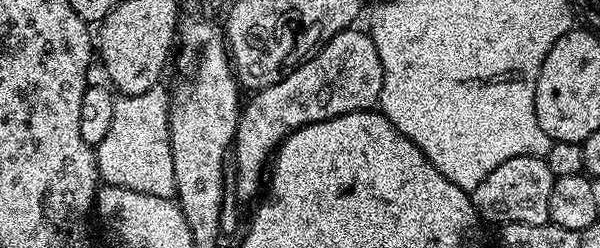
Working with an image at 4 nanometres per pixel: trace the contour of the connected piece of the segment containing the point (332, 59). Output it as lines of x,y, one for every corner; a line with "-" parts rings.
359,28
343,29
320,46
308,60
285,73
284,78
265,89
255,90
243,106
240,122
236,125
234,161
236,157
236,185
234,192
241,202
248,201
256,192
261,192
266,181
266,166
273,160
280,144
301,129
303,125
322,123
326,119
341,117
347,113
363,113
377,108
382,91
382,59
378,59
378,47
374,47
367,32
359,33

